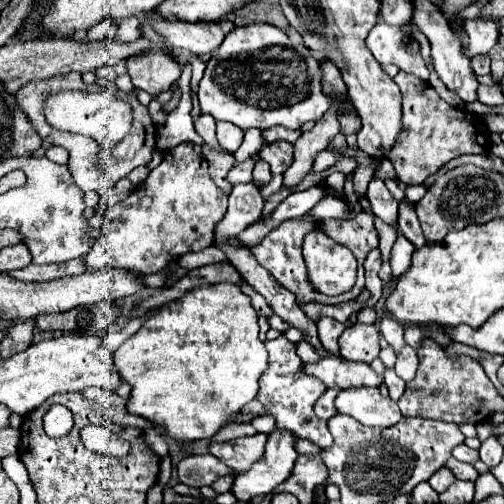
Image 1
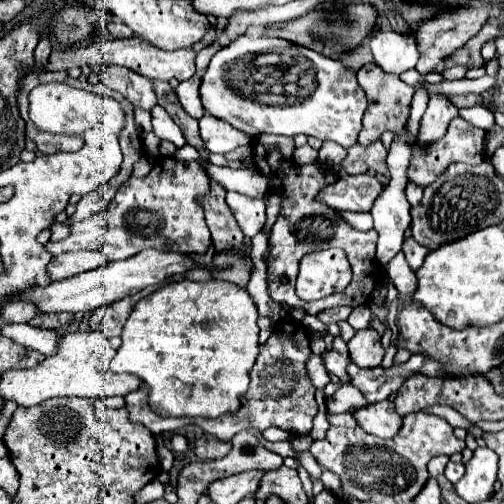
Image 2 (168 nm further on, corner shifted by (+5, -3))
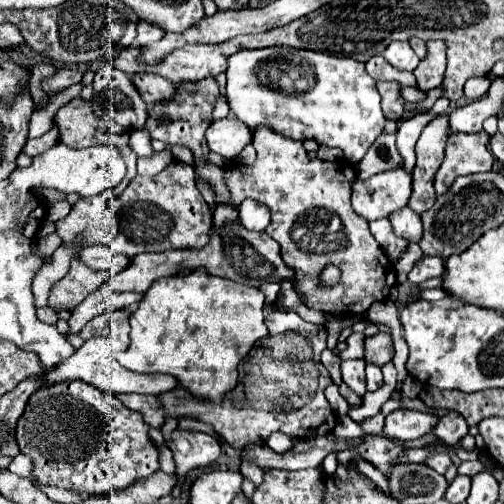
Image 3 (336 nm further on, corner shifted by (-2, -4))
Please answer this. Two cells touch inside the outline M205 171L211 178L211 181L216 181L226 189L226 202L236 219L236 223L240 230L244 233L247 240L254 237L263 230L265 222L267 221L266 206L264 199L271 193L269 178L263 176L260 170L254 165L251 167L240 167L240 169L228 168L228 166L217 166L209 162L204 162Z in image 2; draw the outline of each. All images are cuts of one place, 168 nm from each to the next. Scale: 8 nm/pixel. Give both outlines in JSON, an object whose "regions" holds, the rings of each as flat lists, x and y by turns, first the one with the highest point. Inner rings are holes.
{"regions":[[[207,160,204,167,211,181,224,185,226,191,236,191,256,199,265,199,271,193,269,178,263,176,254,165,237,170,228,166,217,166]],[[227,191,226,202,247,240,263,230,267,221,264,199,256,199,236,191]]]}

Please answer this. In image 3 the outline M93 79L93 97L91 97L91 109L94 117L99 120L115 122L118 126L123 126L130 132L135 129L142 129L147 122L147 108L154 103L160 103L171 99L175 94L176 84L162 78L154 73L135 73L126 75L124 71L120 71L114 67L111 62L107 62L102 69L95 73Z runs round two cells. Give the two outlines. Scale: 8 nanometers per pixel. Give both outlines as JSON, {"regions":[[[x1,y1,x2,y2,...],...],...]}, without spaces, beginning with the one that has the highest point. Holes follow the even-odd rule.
{"regions":[[[107,62,102,69,95,73,94,77,92,82,93,97,90,101,94,117,98,117,99,120,115,122,116,125,123,126,130,132,142,129,147,122,148,105,144,103,142,96,139,95,128,75,114,67,111,62]],[[135,73,130,75,131,83,138,90,148,106,171,99,175,94,176,84,154,73]]]}

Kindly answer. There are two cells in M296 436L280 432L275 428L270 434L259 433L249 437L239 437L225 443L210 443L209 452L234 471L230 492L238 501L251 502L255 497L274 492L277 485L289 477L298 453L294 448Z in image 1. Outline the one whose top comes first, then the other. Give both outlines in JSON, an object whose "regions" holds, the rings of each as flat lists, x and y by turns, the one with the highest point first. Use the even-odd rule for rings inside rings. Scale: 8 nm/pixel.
{"regions":[[[275,428,268,434,265,451,249,470,234,474,230,492,238,501,251,502,255,497,274,492,277,485,289,477,298,453,294,448,296,436]],[[259,433,249,437,239,437,225,443,210,443,209,452,227,465,234,474,250,469,253,462,261,459,268,441,268,433]]]}

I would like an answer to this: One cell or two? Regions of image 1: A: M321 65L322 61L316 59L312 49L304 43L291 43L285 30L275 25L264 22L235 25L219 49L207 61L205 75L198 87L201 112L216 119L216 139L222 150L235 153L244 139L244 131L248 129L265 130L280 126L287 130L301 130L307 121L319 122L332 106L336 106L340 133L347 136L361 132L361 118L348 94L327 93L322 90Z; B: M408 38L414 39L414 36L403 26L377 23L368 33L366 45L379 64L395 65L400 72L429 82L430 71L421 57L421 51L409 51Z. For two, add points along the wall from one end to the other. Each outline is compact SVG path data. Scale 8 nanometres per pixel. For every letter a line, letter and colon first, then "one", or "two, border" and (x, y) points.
A: two, border (216, 121), (226, 120), (232, 122), (243, 132)
B: one

